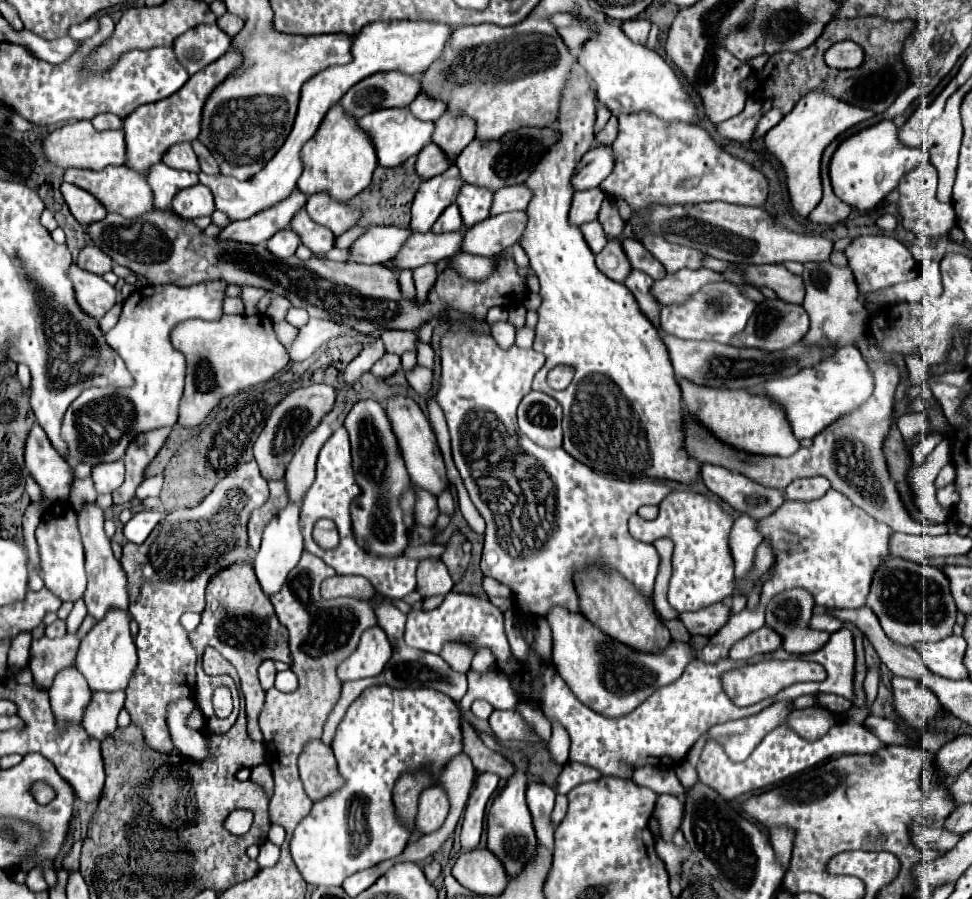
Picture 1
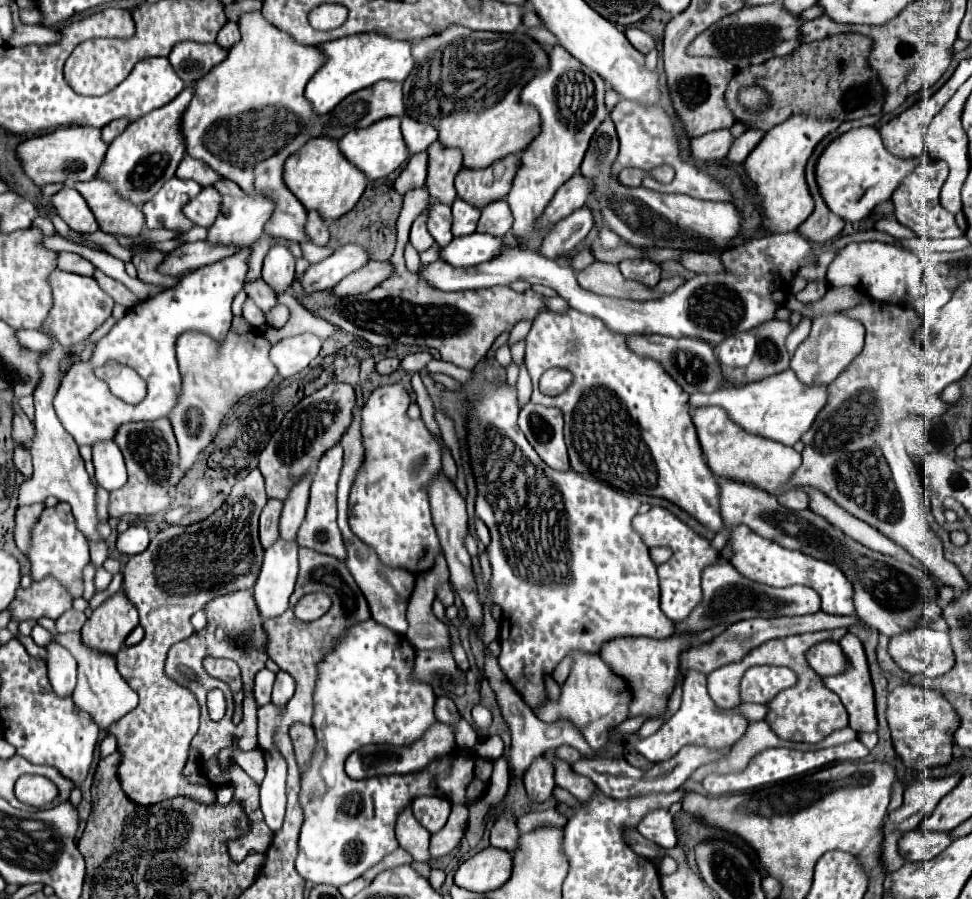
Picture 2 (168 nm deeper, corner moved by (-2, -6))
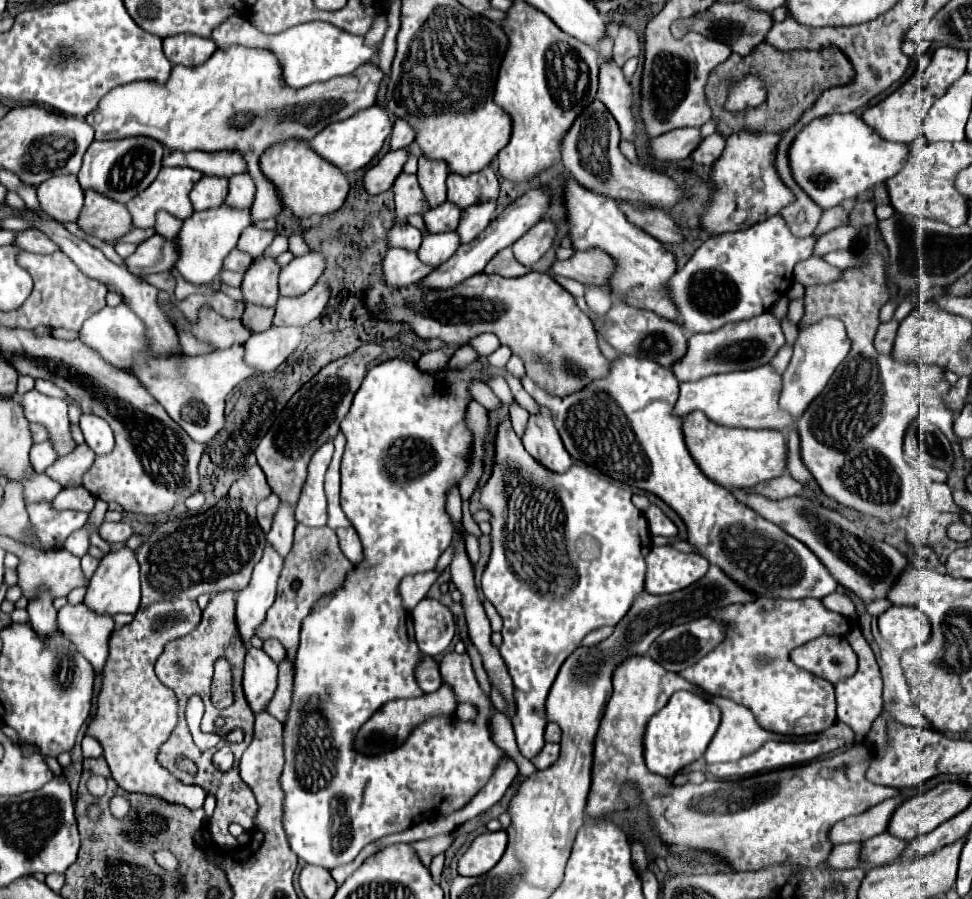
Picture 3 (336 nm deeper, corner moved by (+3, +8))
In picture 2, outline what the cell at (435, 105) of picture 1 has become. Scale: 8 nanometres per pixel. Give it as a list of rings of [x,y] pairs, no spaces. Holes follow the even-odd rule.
[[[405,116],[401,120],[401,132],[411,154],[427,150],[427,146],[437,140],[437,130],[433,126],[427,126],[425,122],[415,122],[415,118],[411,116]]]

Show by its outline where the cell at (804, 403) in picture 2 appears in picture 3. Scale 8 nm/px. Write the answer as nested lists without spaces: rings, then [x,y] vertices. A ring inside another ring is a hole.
[[[770,366],[752,368],[750,372],[728,372],[708,376],[698,382],[682,382],[680,396],[674,406],[674,416],[684,418],[690,412],[704,412],[708,420],[720,426],[734,428],[774,428],[782,430],[792,424],[792,418],[778,408],[778,396],[782,388],[782,376]]]

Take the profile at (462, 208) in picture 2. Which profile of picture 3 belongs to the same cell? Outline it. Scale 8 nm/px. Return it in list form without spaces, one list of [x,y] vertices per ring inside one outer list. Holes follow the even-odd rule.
[[[444,202],[442,206],[428,210],[424,214],[424,224],[430,234],[452,232],[458,226],[458,220],[460,220],[460,210],[450,202]]]

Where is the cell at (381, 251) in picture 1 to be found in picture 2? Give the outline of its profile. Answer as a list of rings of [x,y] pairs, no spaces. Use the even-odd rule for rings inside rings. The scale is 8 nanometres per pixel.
[[[345,244],[337,248],[323,262],[311,264],[309,270],[299,280],[303,282],[303,288],[307,290],[307,294],[311,294],[313,290],[337,286],[347,274],[361,270],[369,260],[371,260],[369,250],[365,250],[359,244]]]

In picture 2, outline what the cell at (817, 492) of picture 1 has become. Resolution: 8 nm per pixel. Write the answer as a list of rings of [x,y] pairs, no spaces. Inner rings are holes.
[[[789,490],[785,494],[779,494],[779,504],[791,508],[791,510],[805,510],[809,508],[809,496],[803,490]]]

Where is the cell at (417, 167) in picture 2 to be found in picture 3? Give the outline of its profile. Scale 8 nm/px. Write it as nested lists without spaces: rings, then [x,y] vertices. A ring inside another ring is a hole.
[[[402,148],[402,150],[396,150],[396,152],[388,152],[370,170],[366,170],[366,174],[362,178],[364,186],[366,186],[366,192],[370,192],[370,196],[374,196],[378,192],[390,190],[394,180],[402,172],[406,160],[408,160],[408,148]]]

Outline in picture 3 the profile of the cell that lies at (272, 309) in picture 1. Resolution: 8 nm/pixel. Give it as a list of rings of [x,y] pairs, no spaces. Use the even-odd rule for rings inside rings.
[[[234,248],[234,250],[226,256],[226,260],[224,260],[224,268],[226,268],[226,270],[238,270],[238,272],[242,272],[242,274],[248,270],[250,264],[252,264],[252,256],[250,256],[248,252],[238,250],[238,248]]]

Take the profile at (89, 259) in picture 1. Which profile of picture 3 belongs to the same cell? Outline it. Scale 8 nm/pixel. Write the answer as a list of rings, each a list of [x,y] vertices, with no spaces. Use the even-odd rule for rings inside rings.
[[[34,228],[18,232],[14,238],[14,246],[22,248],[26,252],[32,252],[32,254],[52,254],[58,250],[58,246],[46,234],[42,234],[40,230],[34,230]]]

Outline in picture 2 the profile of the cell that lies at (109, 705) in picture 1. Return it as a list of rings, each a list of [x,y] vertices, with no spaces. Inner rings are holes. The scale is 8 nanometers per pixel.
[[[37,624],[33,628],[33,632],[31,632],[31,638],[39,646],[47,646],[49,642],[59,642],[61,646],[65,646],[67,650],[73,652],[75,660],[79,662],[79,674],[77,674],[79,680],[77,680],[77,688],[73,692],[73,702],[75,702],[75,706],[79,706],[79,710],[87,712],[91,716],[91,720],[95,720],[95,724],[99,726],[101,732],[107,732],[113,722],[117,722],[119,718],[123,718],[127,712],[131,712],[137,706],[137,694],[123,680],[123,676],[117,672],[115,658],[111,658],[107,654],[97,654],[93,650],[87,650],[83,646],[79,634],[75,634],[75,632],[69,632],[69,634],[51,634],[51,632],[47,632],[45,628],[41,628]]]

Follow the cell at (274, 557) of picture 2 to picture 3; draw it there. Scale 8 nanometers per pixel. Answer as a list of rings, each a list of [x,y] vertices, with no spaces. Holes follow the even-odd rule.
[[[266,546],[262,560],[254,566],[250,584],[236,592],[236,624],[244,644],[250,642],[276,598],[276,582],[282,562],[284,558],[272,546]]]

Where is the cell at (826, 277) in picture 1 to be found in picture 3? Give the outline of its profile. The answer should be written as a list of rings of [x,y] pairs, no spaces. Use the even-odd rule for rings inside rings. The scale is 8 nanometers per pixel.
[[[824,318],[812,326],[806,326],[800,330],[798,340],[794,344],[794,356],[782,374],[782,392],[780,392],[780,408],[784,412],[790,412],[794,420],[802,416],[802,412],[808,408],[808,404],[824,390],[830,376],[838,368],[838,364],[848,356],[850,352],[850,340],[846,336],[846,328],[838,318]]]

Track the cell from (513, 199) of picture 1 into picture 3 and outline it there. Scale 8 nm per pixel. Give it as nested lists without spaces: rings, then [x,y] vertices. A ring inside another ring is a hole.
[[[482,202],[466,208],[456,228],[462,244],[468,244],[470,240],[474,240],[490,224],[494,216],[496,216],[496,202]]]

